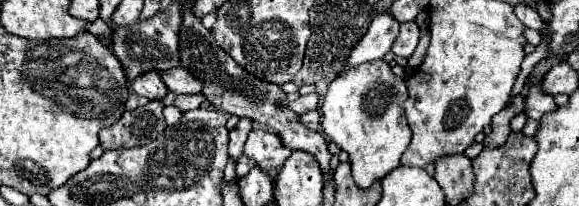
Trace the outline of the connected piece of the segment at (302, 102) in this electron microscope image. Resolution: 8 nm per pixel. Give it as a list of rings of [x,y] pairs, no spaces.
[[[306,94],[306,96],[298,96],[294,102],[288,102],[288,108],[296,114],[304,114],[316,110],[316,104],[318,104],[318,94]]]

